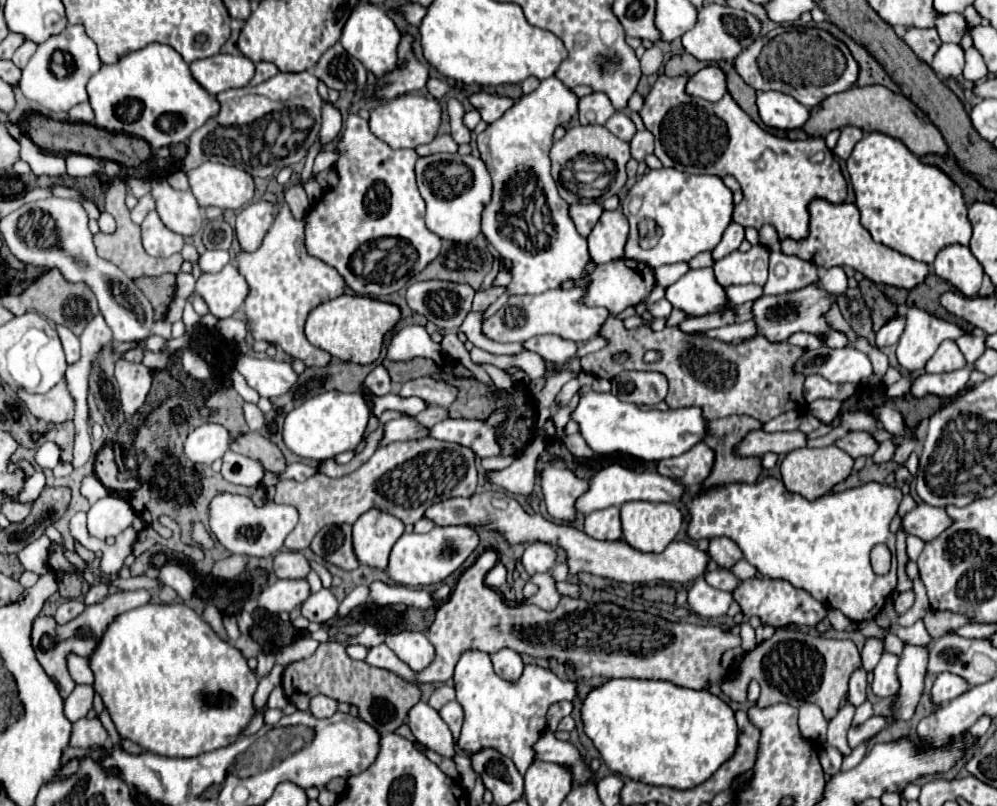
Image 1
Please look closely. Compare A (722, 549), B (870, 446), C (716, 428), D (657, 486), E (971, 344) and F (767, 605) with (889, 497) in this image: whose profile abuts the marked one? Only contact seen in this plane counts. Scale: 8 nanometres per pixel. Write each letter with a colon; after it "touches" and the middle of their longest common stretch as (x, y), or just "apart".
A: touches (732, 541)
B: apart
C: touches (729, 482)
D: touches (681, 495)
E: apart
F: touches (797, 588)

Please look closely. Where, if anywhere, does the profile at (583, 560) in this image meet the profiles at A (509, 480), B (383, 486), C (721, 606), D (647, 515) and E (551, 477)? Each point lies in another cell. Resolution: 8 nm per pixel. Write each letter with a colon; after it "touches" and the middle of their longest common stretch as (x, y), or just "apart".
A: touches (510, 494)
B: touches (447, 499)
C: touches (695, 578)
D: touches (645, 551)
E: touches (563, 522)

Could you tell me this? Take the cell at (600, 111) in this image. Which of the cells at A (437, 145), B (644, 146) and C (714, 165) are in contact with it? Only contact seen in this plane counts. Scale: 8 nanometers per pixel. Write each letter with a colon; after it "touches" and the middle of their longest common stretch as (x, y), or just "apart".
A: apart
B: apart
C: apart

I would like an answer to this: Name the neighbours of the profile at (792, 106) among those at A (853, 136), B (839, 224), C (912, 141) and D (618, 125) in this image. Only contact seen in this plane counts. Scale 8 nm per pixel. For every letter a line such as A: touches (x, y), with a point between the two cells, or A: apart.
A: apart
B: apart
C: touches (807, 119)
D: apart

